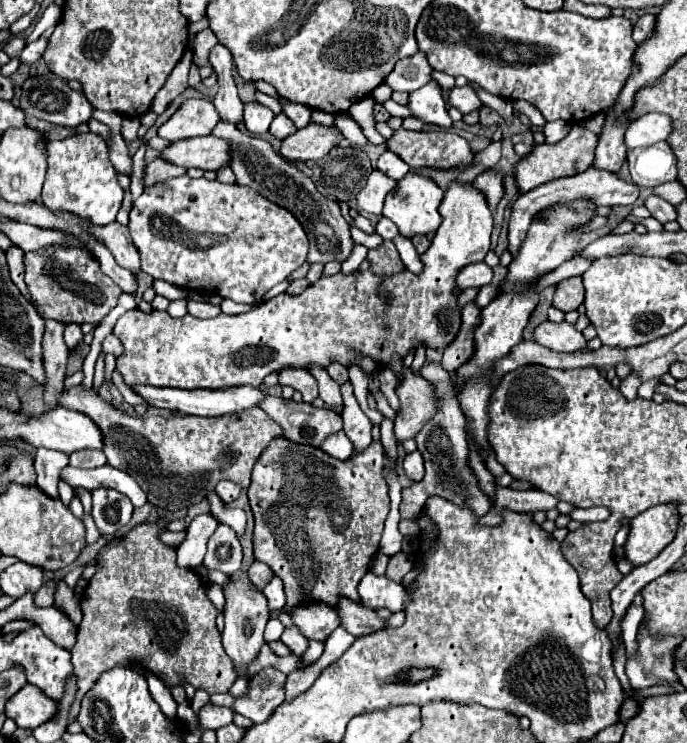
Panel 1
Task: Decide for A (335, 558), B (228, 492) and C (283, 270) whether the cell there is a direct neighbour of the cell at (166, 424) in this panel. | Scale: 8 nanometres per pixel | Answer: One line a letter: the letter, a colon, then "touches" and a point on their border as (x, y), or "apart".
A: touches (259, 457)
B: touches (230, 481)
C: apart

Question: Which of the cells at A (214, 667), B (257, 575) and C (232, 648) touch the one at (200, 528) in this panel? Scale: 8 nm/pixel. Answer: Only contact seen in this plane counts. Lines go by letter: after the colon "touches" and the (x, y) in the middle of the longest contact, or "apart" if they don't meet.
A: touches (178, 564)
B: apart
C: apart

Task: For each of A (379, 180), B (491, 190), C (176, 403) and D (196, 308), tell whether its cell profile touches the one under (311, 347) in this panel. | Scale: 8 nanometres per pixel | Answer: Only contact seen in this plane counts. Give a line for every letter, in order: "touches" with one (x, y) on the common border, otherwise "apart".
A: apart
B: touches (484, 197)
C: touches (195, 388)
D: touches (203, 318)

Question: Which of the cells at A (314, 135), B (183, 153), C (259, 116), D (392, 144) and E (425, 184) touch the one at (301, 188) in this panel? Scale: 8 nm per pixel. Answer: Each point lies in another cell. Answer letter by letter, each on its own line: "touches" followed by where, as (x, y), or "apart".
A: touches (284, 158)
B: touches (229, 144)
C: touches (254, 134)
D: apart
E: apart

